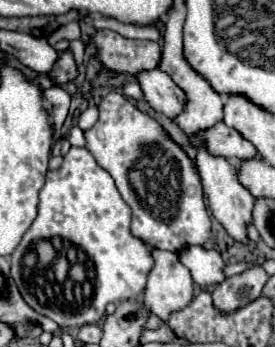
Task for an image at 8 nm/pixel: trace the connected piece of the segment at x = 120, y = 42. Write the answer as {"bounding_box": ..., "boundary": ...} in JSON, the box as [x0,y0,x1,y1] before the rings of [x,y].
{"bounding_box":[92,29,160,75],"boundary":[[[102,29],[92,37],[92,43],[98,47],[98,59],[108,71],[136,75],[144,69],[158,67],[160,45],[156,41],[138,41],[126,39],[110,29]]]}

